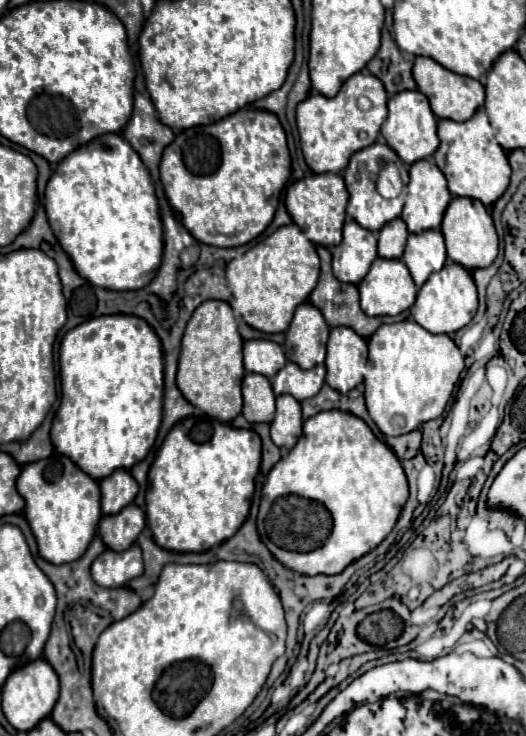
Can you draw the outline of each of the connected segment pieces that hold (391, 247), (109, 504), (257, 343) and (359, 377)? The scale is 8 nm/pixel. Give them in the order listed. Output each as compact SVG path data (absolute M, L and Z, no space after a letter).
M402 218L390 220L390 224L384 224L378 232L378 256L382 258L400 258L406 246L408 228Z
M118 470L106 476L106 480L100 480L100 490L102 514L114 514L134 502L138 494L138 484L128 470Z
M264 338L244 342L246 372L256 372L266 378L272 378L284 364L286 364L286 356L280 344Z
M338 326L330 330L326 352L326 382L334 390L346 394L364 380L368 348L366 340L352 328Z

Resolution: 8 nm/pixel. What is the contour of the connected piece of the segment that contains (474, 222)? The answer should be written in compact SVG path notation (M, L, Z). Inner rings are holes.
M460 196L452 198L452 202L446 208L440 230L446 240L448 258L462 264L466 270L490 266L494 258L498 256L498 234L494 228L494 220L488 208L480 200L470 200L470 198L460 198Z

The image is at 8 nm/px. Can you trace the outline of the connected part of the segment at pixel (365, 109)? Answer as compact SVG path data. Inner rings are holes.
M356 72L350 76L340 92L332 98L312 92L306 100L298 104L296 122L300 132L300 146L306 164L312 172L342 172L350 156L378 140L380 126L388 116L388 94L382 88L382 80L370 76L370 72ZM360 132L366 132L366 138L360 138Z

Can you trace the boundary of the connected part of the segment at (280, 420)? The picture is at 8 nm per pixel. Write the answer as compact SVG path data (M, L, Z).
M276 396L276 418L272 420L272 442L278 448L292 448L302 436L302 408L294 396Z

